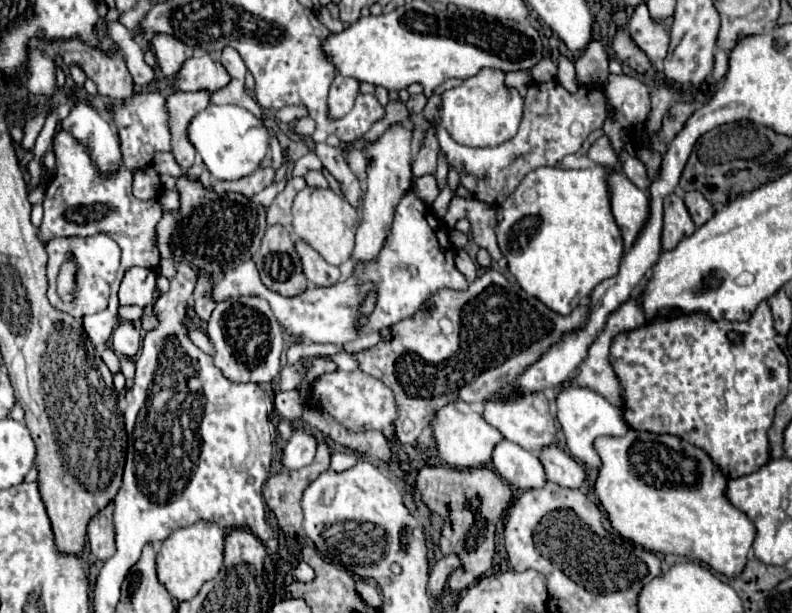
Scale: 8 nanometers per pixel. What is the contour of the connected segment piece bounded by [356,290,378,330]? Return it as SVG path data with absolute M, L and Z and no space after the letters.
M370 290L368 294L366 294L366 298L360 302L360 306L358 306L358 320L356 320L356 328L358 330L364 330L366 328L366 324L368 324L368 316L372 314L372 310L374 310L374 306L376 306L376 290Z

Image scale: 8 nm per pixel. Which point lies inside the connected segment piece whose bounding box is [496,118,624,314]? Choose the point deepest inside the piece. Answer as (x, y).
(557, 231)

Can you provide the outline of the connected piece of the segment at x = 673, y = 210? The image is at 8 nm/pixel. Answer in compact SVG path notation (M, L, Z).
M668 194L664 198L664 234L662 234L662 250L674 250L674 246L694 234L696 226L686 210L684 198L678 194Z

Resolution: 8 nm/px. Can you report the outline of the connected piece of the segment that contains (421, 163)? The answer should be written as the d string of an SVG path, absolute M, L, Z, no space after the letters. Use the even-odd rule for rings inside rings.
M430 130L424 136L424 144L416 156L416 164L412 168L412 174L418 176L426 176L426 174L434 174L436 172L436 156L438 156L438 142L434 138L434 130Z

